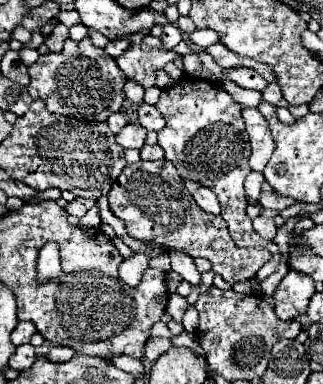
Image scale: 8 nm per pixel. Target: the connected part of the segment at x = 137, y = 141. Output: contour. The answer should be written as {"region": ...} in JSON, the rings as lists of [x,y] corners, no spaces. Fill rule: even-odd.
{"region":[[[129,123],[115,137],[117,137],[117,143],[125,149],[129,149],[129,147],[141,149],[145,145],[145,135],[147,135],[147,131],[139,123]]]}

